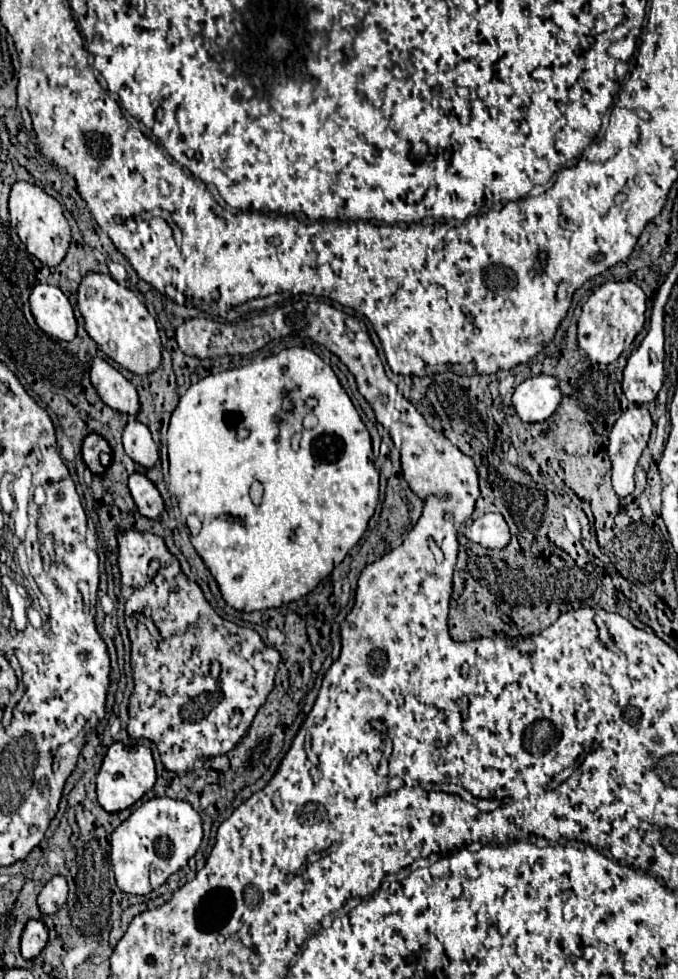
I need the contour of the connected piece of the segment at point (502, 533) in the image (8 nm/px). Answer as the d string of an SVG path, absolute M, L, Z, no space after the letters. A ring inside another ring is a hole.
M486 514L478 520L474 520L472 526L464 526L462 532L468 540L478 542L486 548L504 548L510 542L510 530L508 524L500 514Z

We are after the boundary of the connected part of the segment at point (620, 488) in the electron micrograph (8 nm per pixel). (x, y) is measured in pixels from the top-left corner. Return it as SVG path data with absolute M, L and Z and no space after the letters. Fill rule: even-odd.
M637 405L624 411L624 414L616 420L616 424L610 430L607 452L610 462L612 462L612 486L620 498L634 492L634 470L636 470L636 464L648 444L652 428L653 421L650 412L644 408L644 405Z

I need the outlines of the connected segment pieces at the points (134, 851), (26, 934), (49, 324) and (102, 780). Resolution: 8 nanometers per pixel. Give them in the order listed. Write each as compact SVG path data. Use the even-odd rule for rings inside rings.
M152 798L144 802L112 832L110 862L114 866L118 888L126 894L150 894L160 888L170 874L186 866L200 844L202 820L188 802L172 798Z
M30 920L22 932L22 956L26 960L34 960L48 940L48 928L42 920Z
M38 284L30 294L30 308L36 324L52 338L74 340L76 318L72 306L58 286Z
M114 742L102 762L98 772L98 802L106 812L122 812L134 806L156 782L156 769L150 748L138 744L138 748Z

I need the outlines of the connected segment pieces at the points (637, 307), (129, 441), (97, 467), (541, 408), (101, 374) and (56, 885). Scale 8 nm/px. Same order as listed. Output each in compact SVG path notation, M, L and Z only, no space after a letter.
M626 280L626 282L606 282L582 306L582 316L578 318L578 344L580 344L580 348L586 350L590 362L610 364L610 362L618 360L618 356L622 354L622 350L626 346L626 340L634 340L636 334L642 332L644 322L646 322L646 294L642 292L642 288L636 286L630 280Z
M130 420L122 432L122 442L126 454L144 468L152 468L158 462L158 446L146 424Z
M88 434L82 442L82 458L86 466L92 470L92 474L102 474L104 466L100 464L100 454L110 450L108 442L98 434Z
M546 374L524 380L512 396L514 408L522 422L544 422L548 420L560 404L558 380Z
M94 358L90 366L90 382L110 408L124 414L136 414L140 410L136 388L104 358Z
M54 876L38 894L38 908L42 914L56 914L68 898L68 884L64 876Z

